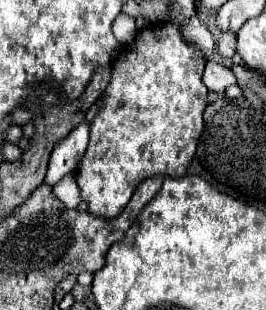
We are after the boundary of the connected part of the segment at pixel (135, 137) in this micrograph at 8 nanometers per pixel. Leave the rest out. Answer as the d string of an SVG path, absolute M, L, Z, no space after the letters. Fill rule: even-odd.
M176 23L146 27L130 45L122 47L120 55L112 63L112 79L100 97L98 113L90 123L90 143L76 171L76 183L90 215L104 219L118 217L130 201L134 189L146 177L186 175L186 169L196 153L196 145L202 135L202 113L208 105L208 89L202 83L206 61L206 55L198 47L182 39Z

